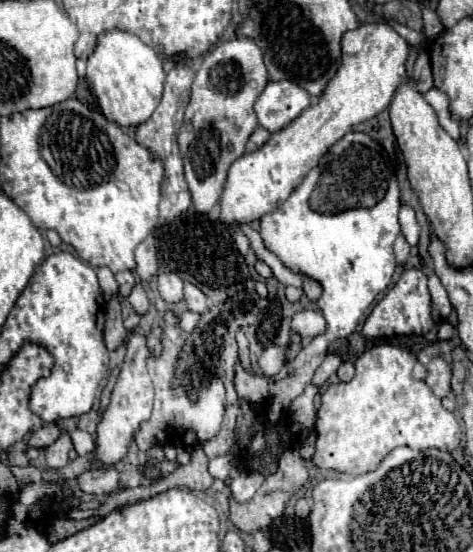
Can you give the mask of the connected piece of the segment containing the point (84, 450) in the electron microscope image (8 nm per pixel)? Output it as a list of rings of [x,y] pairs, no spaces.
[[[74,430],[74,432],[70,432],[70,436],[72,436],[72,444],[74,444],[74,450],[78,452],[78,456],[86,456],[88,452],[94,450],[94,440],[88,432]]]

